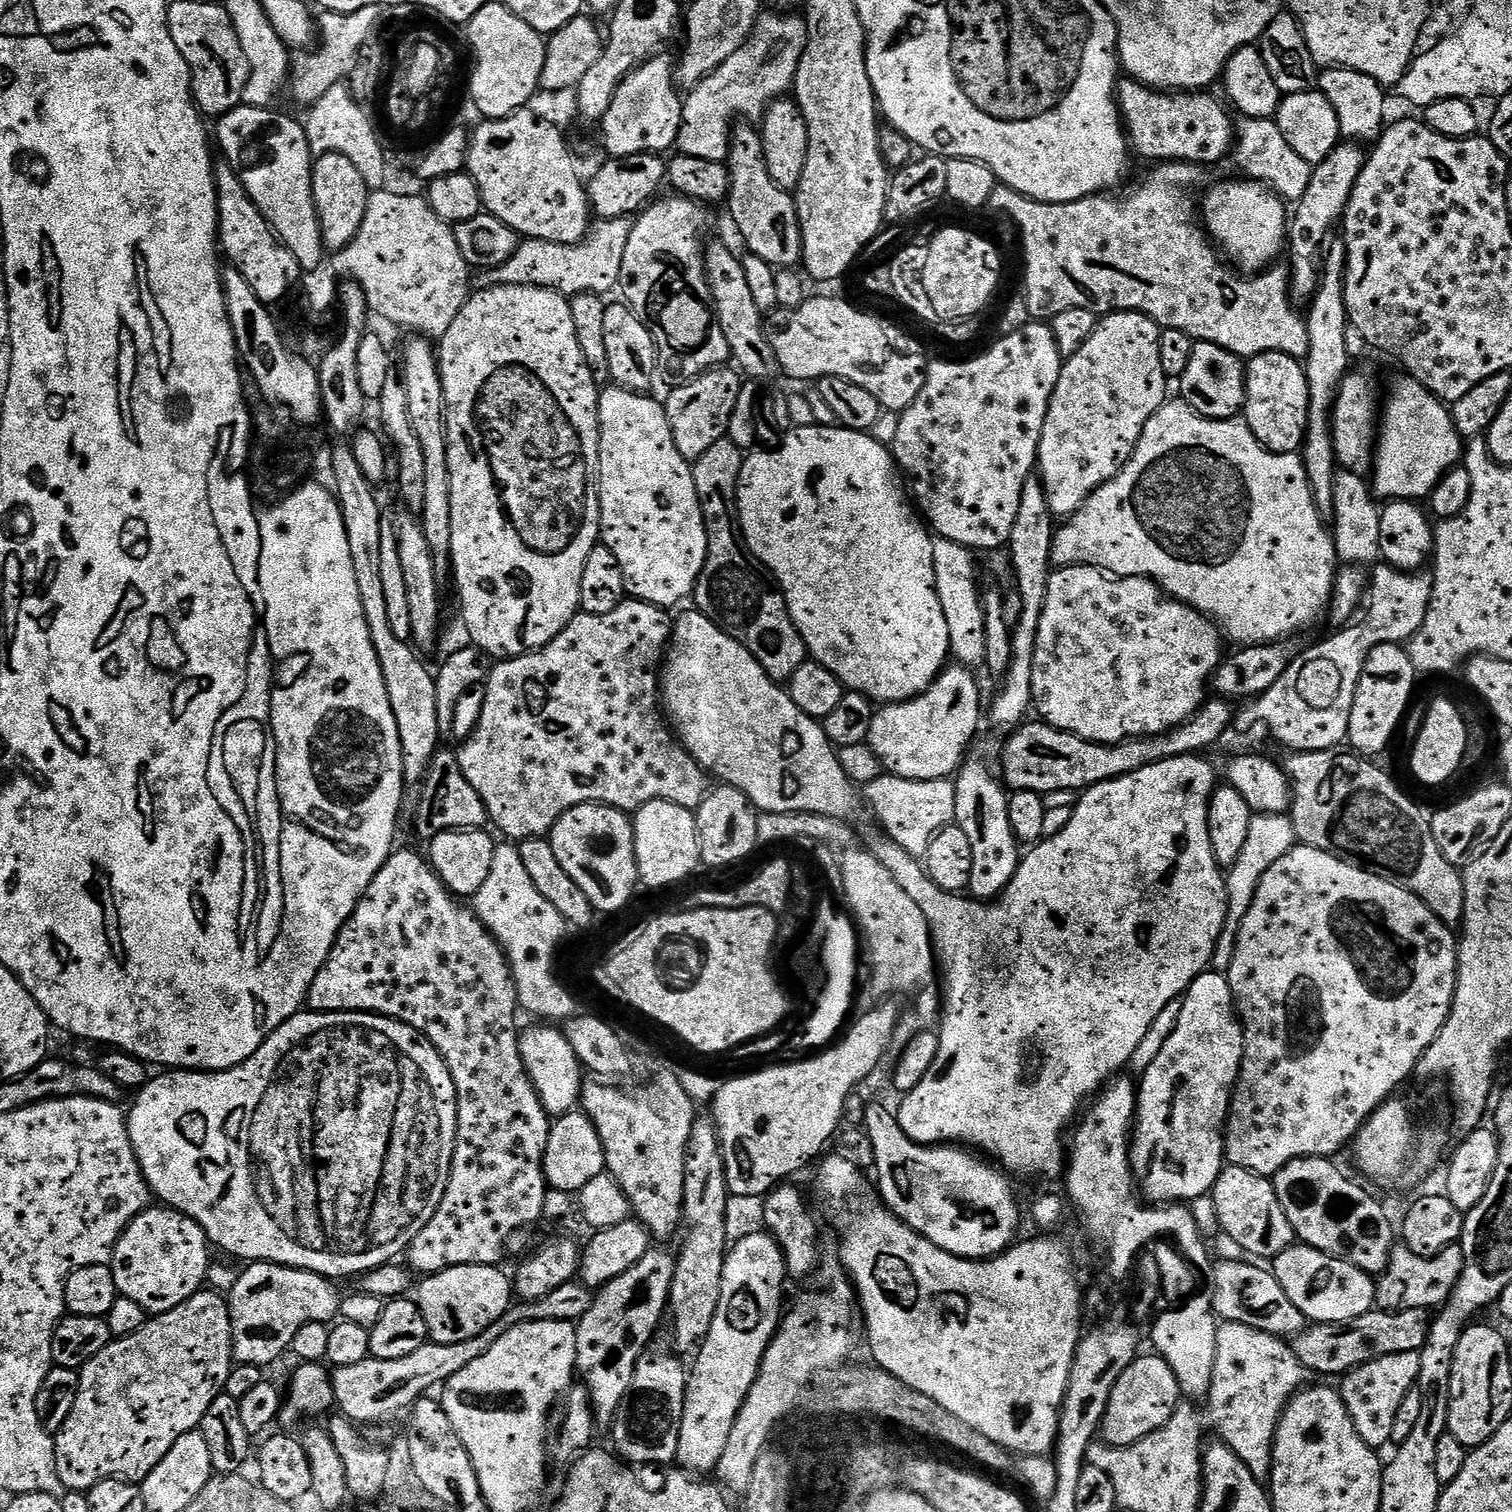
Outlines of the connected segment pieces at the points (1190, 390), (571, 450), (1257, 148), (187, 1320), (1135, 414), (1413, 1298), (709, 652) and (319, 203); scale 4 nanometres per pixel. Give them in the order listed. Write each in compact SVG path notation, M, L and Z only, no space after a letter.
M1193 343L1186 374L1178 378L1179 395L1185 404L1189 404L1201 416L1208 416L1211 420L1231 420L1244 407L1247 394L1245 367L1241 357L1235 356L1230 350L1222 350L1222 346Z
M497 284L495 286L487 286L481 292L473 291L468 297L468 301L462 306L462 310L458 310L458 318L454 318L450 330L446 330L446 334L439 337L438 340L438 367L440 369L440 381L442 382L442 390L444 391L444 421L448 427L448 465L450 466L450 546L452 547L452 558L450 561L450 572L454 577L456 575L456 592L460 595L460 612L464 615L464 628L468 631L468 636L475 647L481 648L483 652L487 652L492 658L511 658L514 656L524 656L528 652L537 652L540 648L545 648L553 638L569 624L580 612L580 583L582 582L582 570L586 566L586 558L590 558L590 550L595 548L600 540L600 494L592 494L590 490L590 470L593 465L584 455L587 454L588 448L584 445L585 437L574 431L572 420L566 416L564 406L560 404L558 396L554 394L554 390L544 382L544 378L530 368L528 364L524 366L524 362L532 362L532 340L540 342L540 332L546 332L548 340L552 340L552 336L556 336L556 340L568 338L570 330L574 330L574 318L570 318L570 306L568 305L569 297L563 296L561 292L556 292L553 288L539 288L538 286L514 286L513 284Z
M1241 119L1234 143L1235 156L1237 166L1244 171L1241 173L1247 179L1267 184L1285 202L1298 202L1310 190L1313 165L1308 164L1306 158L1294 154L1294 146L1290 146L1290 142L1282 138L1282 130L1277 126L1275 119Z
M198 1291L189 1300L174 1306L170 1311L145 1319L143 1326L137 1332L113 1339L112 1343L104 1347L98 1354L94 1354L94 1358L90 1358L90 1362L86 1362L83 1368L79 1369L80 1385L78 1386L78 1398L74 1398L74 1410L70 1410L70 1418L66 1418L66 1422L54 1436L56 1441L56 1473L58 1478L62 1478L68 1492L87 1493L89 1488L93 1488L95 1484L103 1480L117 1479L142 1482L152 1473L154 1466L158 1466L158 1462L162 1462L162 1458L166 1458L166 1454L170 1454L174 1442L178 1442L178 1438L182 1438L182 1434L195 1432L199 1429L206 1410L210 1410L210 1402L214 1402L214 1398L222 1395L234 1367L232 1323L230 1322L228 1301L223 1295L219 1296L216 1292L208 1291Z
M1110 312L1101 315L1099 319L1097 319L1094 334L1090 334L1086 346L1082 346L1082 350L1078 350L1078 354L1067 357L1067 359L1063 361L1060 369L1060 377L1056 383L1056 389L1050 398L1046 422L1042 426L1040 454L1038 457L1038 478L1044 483L1048 505L1050 506L1053 517L1070 518L1073 513L1083 506L1086 498L1090 498L1090 494L1095 488L1100 488L1108 480L1113 480L1113 478L1124 469L1126 462L1132 457L1132 453L1136 451L1136 444L1140 441L1140 435L1146 426L1146 422L1166 402L1166 397L1169 395L1167 392L1170 380L1162 370L1162 354L1160 353L1161 331L1160 325L1149 318L1145 312Z
M1451 1244L1446 1250L1430 1258L1414 1254L1414 1250L1403 1246L1393 1247L1388 1259L1388 1269L1376 1280L1375 1307L1382 1312L1439 1309L1448 1303L1463 1269L1464 1255L1459 1244Z
M698 610L691 611L682 613L678 618L675 617L670 643L662 661L662 671L658 676L658 692L662 697L662 708L666 713L667 723L685 750L698 761L705 773L711 774L713 777L716 775L717 781L730 787L736 787L761 813L773 812L774 814L786 815L793 812L813 812L815 815L830 816L834 820L847 819L846 816L850 815L856 808L858 788L857 785L850 782L850 778L846 778L846 774L842 774L842 766L836 757L837 749L826 738L823 727L813 717L798 710L798 706L787 691L777 681L770 679L766 670L762 670L762 666L737 640L727 636L714 621L703 616Z
M328 152L324 156L315 157L312 166L312 193L324 247L332 254L341 252L346 246L350 246L362 226L362 218L366 218L370 189L362 174L358 174L358 166L354 166L350 158L337 152Z

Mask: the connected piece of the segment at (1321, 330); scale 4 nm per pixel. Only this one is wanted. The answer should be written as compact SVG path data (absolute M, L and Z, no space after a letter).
M1333 243L1324 258L1324 274L1320 278L1320 285L1310 296L1312 309L1306 312L1310 350L1308 355L1303 357L1302 363L1309 382L1309 418L1307 437L1302 447L1302 459L1306 466L1316 508L1325 518L1335 517L1334 488L1338 465L1332 441L1332 411L1336 405L1336 391L1342 386L1345 376L1350 371L1350 365L1348 365L1350 325L1344 293L1344 271L1347 266L1347 249L1344 248L1343 243Z

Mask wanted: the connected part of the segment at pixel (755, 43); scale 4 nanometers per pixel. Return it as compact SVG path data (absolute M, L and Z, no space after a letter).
M765 11L756 20L752 32L722 66L710 72L704 80L683 97L684 113L678 148L685 156L724 162L728 159L729 140L738 118L756 122L775 100L793 91L798 74L798 62L808 41L808 22L800 14L781 14Z

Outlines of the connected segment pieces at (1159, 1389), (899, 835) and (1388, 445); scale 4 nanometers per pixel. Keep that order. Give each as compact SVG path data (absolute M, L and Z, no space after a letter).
M1137 1355L1134 1363L1122 1370L1122 1378L1114 1382L1114 1390L1110 1394L1110 1402L1106 1406L1102 1425L1103 1443L1110 1448L1128 1448L1134 1442L1154 1434L1174 1414L1174 1410L1182 1402L1180 1383L1174 1370L1164 1361L1163 1356Z
M885 774L865 785L866 798L881 826L886 830L887 839L896 842L912 856L922 858L928 852L929 842L941 829L955 823L956 794L954 782L946 780L910 780Z
M1411 378L1403 379L1404 380L1398 381L1397 384L1393 386L1392 393L1390 393L1389 396L1387 393L1386 403L1383 405L1382 415L1378 421L1378 439L1374 449L1374 477L1376 476L1376 484L1374 480L1374 492L1377 497L1383 498L1383 496L1385 496L1384 500L1388 502L1396 500L1420 502L1423 496L1424 499L1431 497L1432 492L1438 486L1441 478L1461 463L1462 448L1460 452L1460 443L1462 443L1462 437L1459 430L1454 426L1449 405L1445 403L1445 401L1438 399L1430 390L1426 390L1417 380Z

